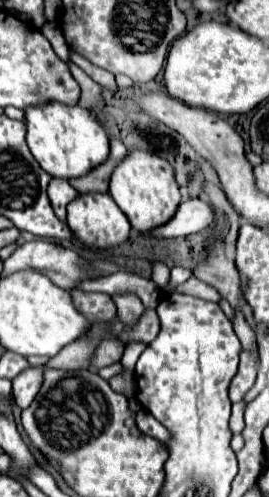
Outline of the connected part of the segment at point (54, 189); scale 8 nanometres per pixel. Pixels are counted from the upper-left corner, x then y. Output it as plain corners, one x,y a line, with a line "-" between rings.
51,180
49,188
47,188
47,194
49,194
51,206
53,206
53,210
55,210
59,220
65,220
65,208
67,208
67,204
75,196
79,196
79,192
67,180
65,182
63,180

